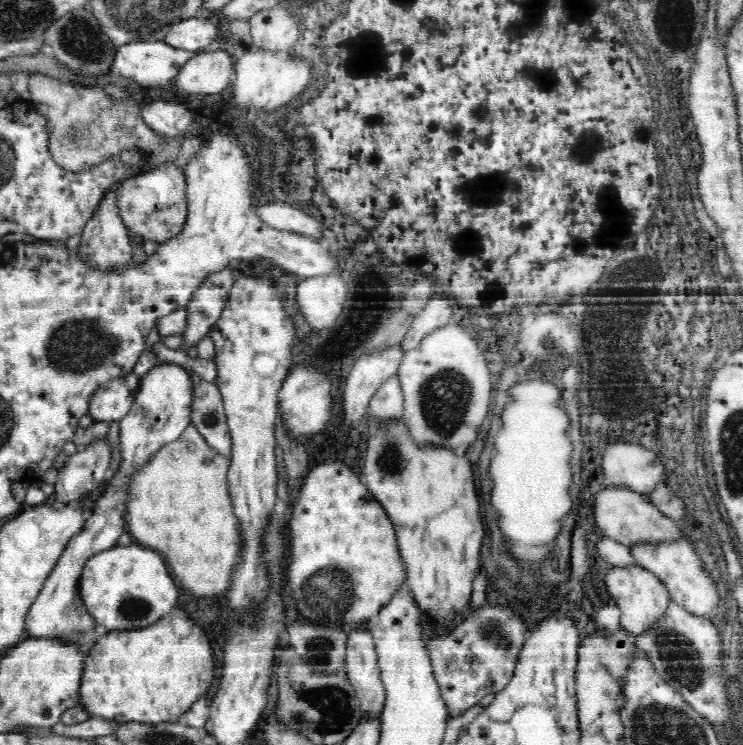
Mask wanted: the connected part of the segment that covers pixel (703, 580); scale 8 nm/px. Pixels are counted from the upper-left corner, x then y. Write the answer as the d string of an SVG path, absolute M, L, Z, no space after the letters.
M685 539L657 541L656 544L636 544L629 548L636 564L652 572L662 583L670 598L696 616L703 616L717 622L717 611L720 606L720 590L714 579L705 570L700 556Z

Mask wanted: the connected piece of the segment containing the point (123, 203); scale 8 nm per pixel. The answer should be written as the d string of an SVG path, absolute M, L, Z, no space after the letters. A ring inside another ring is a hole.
M174 161L160 163L136 176L124 179L114 187L116 206L127 230L164 245L180 234L187 220L187 182L185 174Z

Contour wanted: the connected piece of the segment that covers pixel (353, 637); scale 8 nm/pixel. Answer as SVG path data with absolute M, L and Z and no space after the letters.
M348 629L345 653L346 672L360 699L363 716L380 719L385 707L386 691L381 681L371 629Z

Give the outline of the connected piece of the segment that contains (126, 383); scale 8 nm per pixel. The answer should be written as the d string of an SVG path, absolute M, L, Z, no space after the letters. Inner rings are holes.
M134 371L119 379L107 380L91 396L89 412L94 423L124 419L136 398L141 377Z

